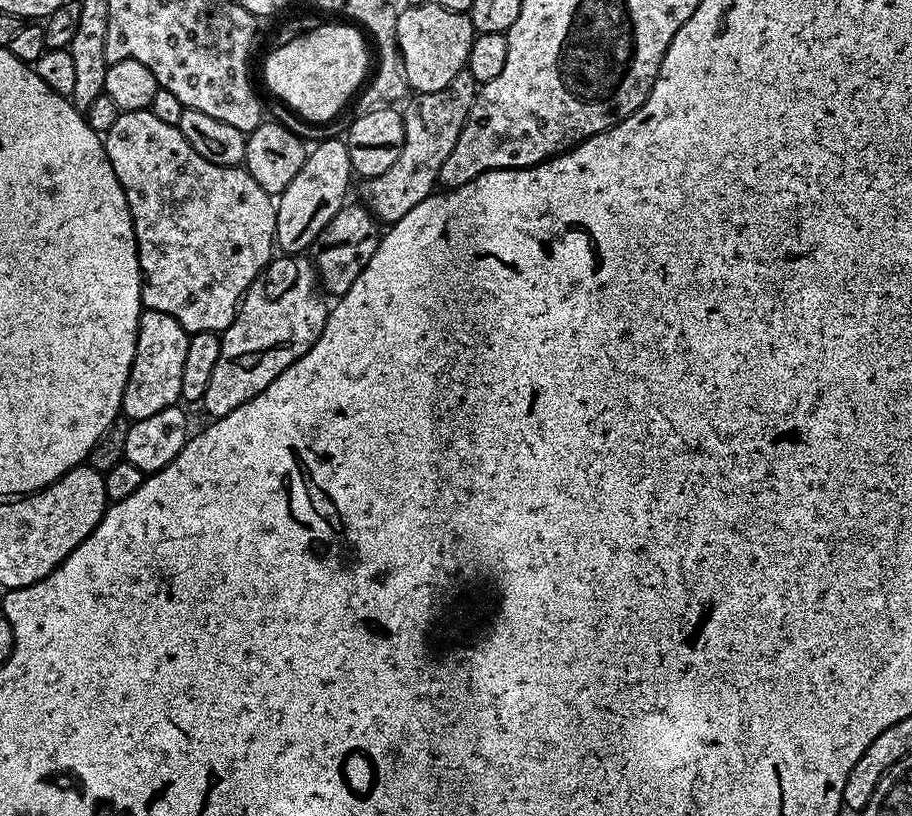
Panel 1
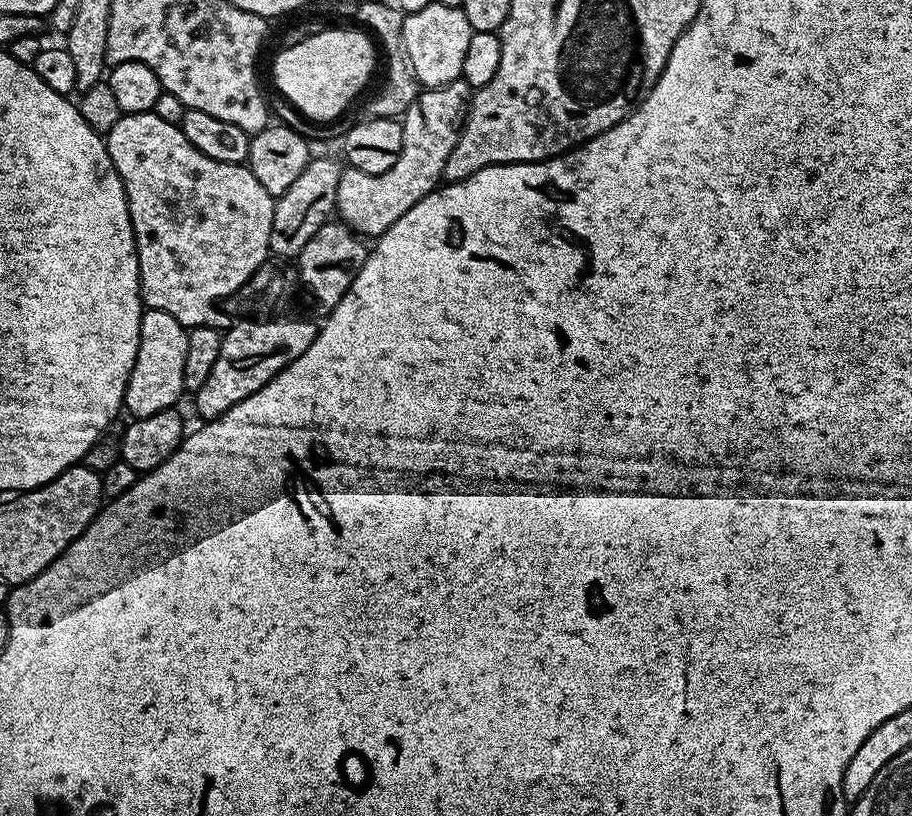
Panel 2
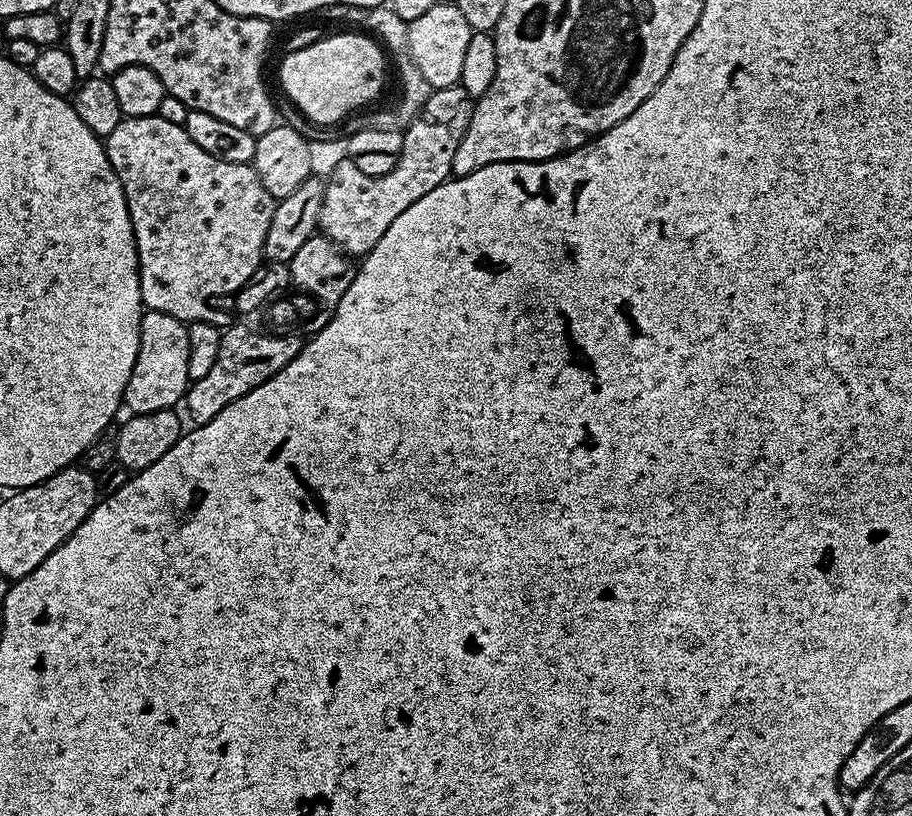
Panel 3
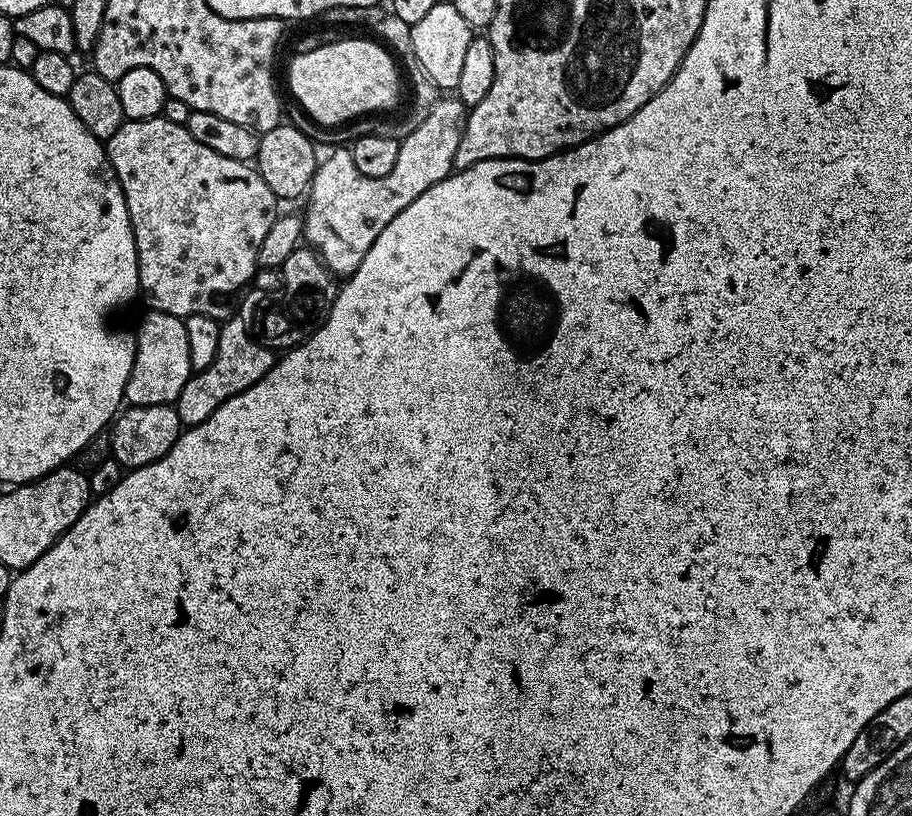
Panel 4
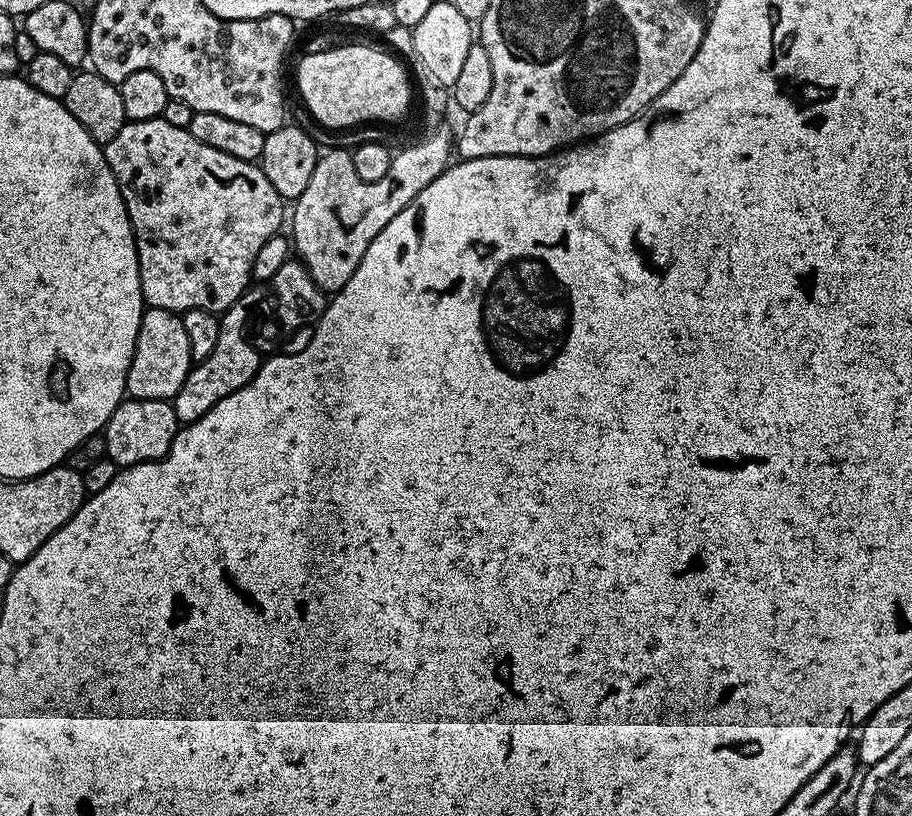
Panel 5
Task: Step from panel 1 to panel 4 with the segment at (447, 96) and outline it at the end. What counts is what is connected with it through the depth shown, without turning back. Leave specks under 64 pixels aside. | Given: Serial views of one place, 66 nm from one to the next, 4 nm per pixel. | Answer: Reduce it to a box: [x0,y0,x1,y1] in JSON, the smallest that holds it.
[303,99,466,278]

